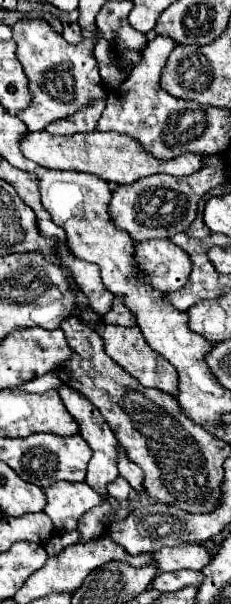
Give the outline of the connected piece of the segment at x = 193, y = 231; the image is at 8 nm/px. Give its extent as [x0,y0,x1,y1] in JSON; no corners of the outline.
[185,196,211,240]

